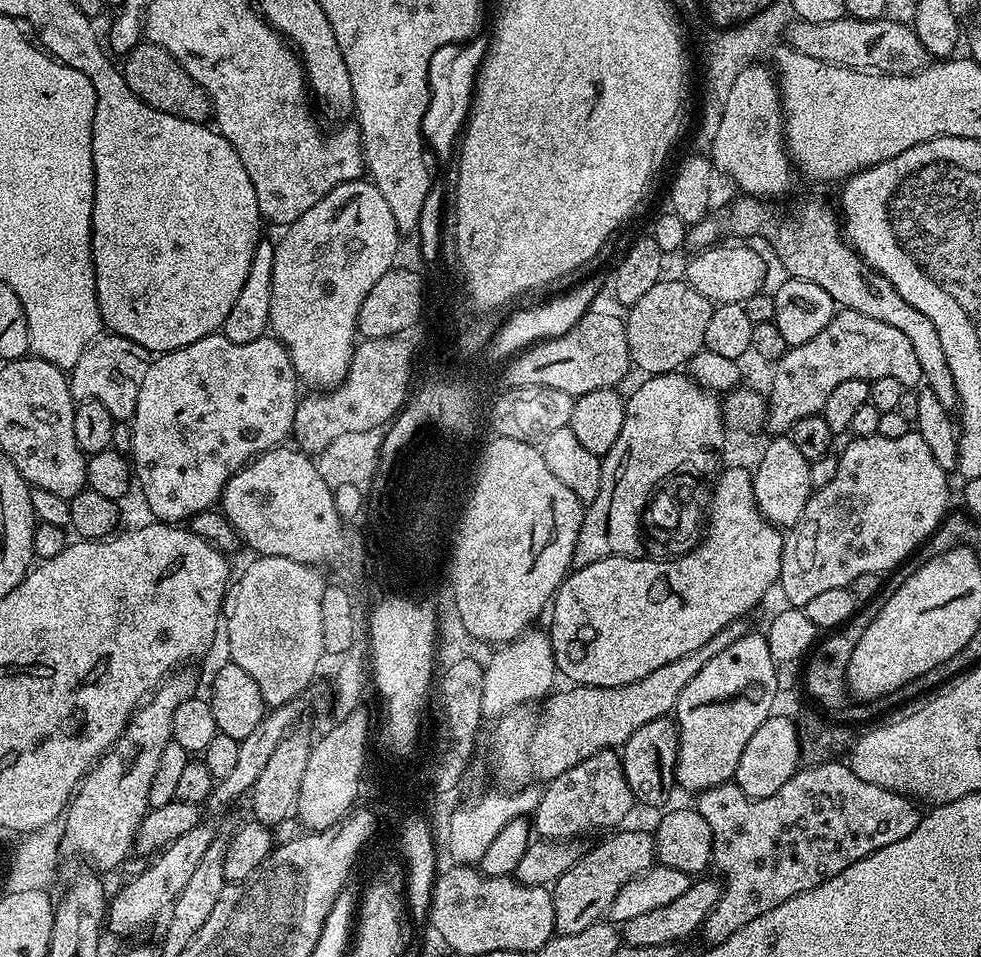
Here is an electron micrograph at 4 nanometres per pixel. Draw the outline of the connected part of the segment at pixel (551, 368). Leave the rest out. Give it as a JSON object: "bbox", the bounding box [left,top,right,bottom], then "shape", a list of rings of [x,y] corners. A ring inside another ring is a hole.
{"bbox":[502,310,632,398],"shape":[[[591,310],[560,337],[540,340],[517,353],[503,365],[502,371],[508,388],[550,386],[575,398],[590,394],[590,390],[620,386],[628,368],[632,367],[625,321],[621,317],[619,320],[612,312]]]}

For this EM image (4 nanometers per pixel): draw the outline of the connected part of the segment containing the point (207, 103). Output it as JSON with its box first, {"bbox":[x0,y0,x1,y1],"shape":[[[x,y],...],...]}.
{"bbox":[122,42,212,121],"shape":[[[141,42],[136,44],[123,57],[122,71],[124,81],[129,90],[142,102],[154,106],[154,110],[162,110],[166,114],[174,114],[183,120],[207,121],[212,116],[212,101],[208,99],[206,90],[186,74],[186,70],[162,46]]]}

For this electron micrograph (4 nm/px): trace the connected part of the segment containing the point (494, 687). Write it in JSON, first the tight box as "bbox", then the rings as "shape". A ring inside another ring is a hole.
{"bbox":[482,630,557,718],"shape":[[[529,630],[509,644],[499,645],[484,664],[482,682],[482,714],[485,718],[499,718],[513,709],[531,705],[531,700],[543,701],[553,691],[552,679],[557,679],[556,659],[552,637],[547,631]]]}

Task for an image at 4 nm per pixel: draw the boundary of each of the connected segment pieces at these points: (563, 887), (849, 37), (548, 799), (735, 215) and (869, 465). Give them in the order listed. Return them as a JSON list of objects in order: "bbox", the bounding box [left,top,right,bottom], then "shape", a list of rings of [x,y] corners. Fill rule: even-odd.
[{"bbox":[551,827,656,935],"shape":[[[621,827],[600,838],[605,840],[598,841],[593,848],[591,845],[580,861],[570,866],[570,870],[566,870],[566,874],[551,885],[556,932],[559,935],[578,934],[578,930],[586,930],[586,926],[601,923],[607,917],[614,898],[618,898],[622,886],[652,867],[656,860],[655,835],[651,831],[628,827]]]},{"bbox":[786,14,928,76],"shape":[[[847,14],[834,22],[797,19],[788,26],[786,44],[799,54],[854,71],[913,76],[915,72],[928,67],[928,51],[926,46],[922,46],[911,23],[899,24],[896,20],[888,19],[859,20]]]},{"bbox":[534,748,634,840],"shape":[[[607,748],[598,754],[590,754],[590,758],[578,762],[578,766],[570,766],[570,770],[558,774],[558,778],[547,781],[540,792],[540,801],[534,813],[535,835],[545,840],[570,840],[587,837],[587,832],[603,833],[605,830],[619,829],[627,821],[624,819],[631,814],[634,805],[620,757],[619,751]]]},{"bbox":[686,194,957,410],"shape":[[[740,194],[737,197],[725,212],[713,211],[689,227],[686,241],[689,249],[703,250],[719,245],[723,236],[732,236],[735,232],[740,236],[761,236],[768,240],[791,279],[814,282],[814,286],[822,286],[822,290],[826,290],[826,294],[830,294],[830,298],[834,298],[840,308],[858,310],[858,314],[878,318],[878,322],[887,322],[897,330],[902,330],[910,346],[914,346],[914,354],[918,354],[923,383],[934,390],[942,406],[949,410],[957,407],[954,374],[950,374],[950,362],[946,362],[946,354],[942,351],[938,330],[934,330],[934,322],[930,322],[922,310],[914,310],[914,306],[910,306],[910,302],[906,302],[906,298],[894,290],[885,276],[866,267],[855,248],[848,243],[842,231],[841,217],[833,205],[832,209],[824,200],[808,200],[804,208],[797,212],[783,212],[772,205],[775,203],[759,196]]]},{"bbox":[778,430,949,608],"shape":[[[909,430],[906,434],[902,434],[902,438],[882,438],[874,435],[858,436],[849,439],[849,441],[849,444],[841,452],[838,452],[838,470],[834,473],[834,478],[830,478],[830,482],[826,482],[826,486],[813,491],[812,497],[806,502],[806,510],[802,510],[802,518],[798,518],[798,522],[787,533],[778,588],[779,591],[784,591],[784,596],[788,599],[785,601],[791,607],[804,608],[806,602],[811,602],[813,598],[824,593],[825,590],[838,590],[839,588],[849,587],[854,582],[854,578],[858,578],[858,574],[874,574],[875,572],[887,574],[893,568],[899,568],[936,531],[936,527],[939,526],[940,521],[944,519],[949,511],[949,473],[944,472],[942,466],[938,466],[938,462],[934,462],[934,454],[930,454],[926,442],[922,442],[922,438],[915,430]]]}]

